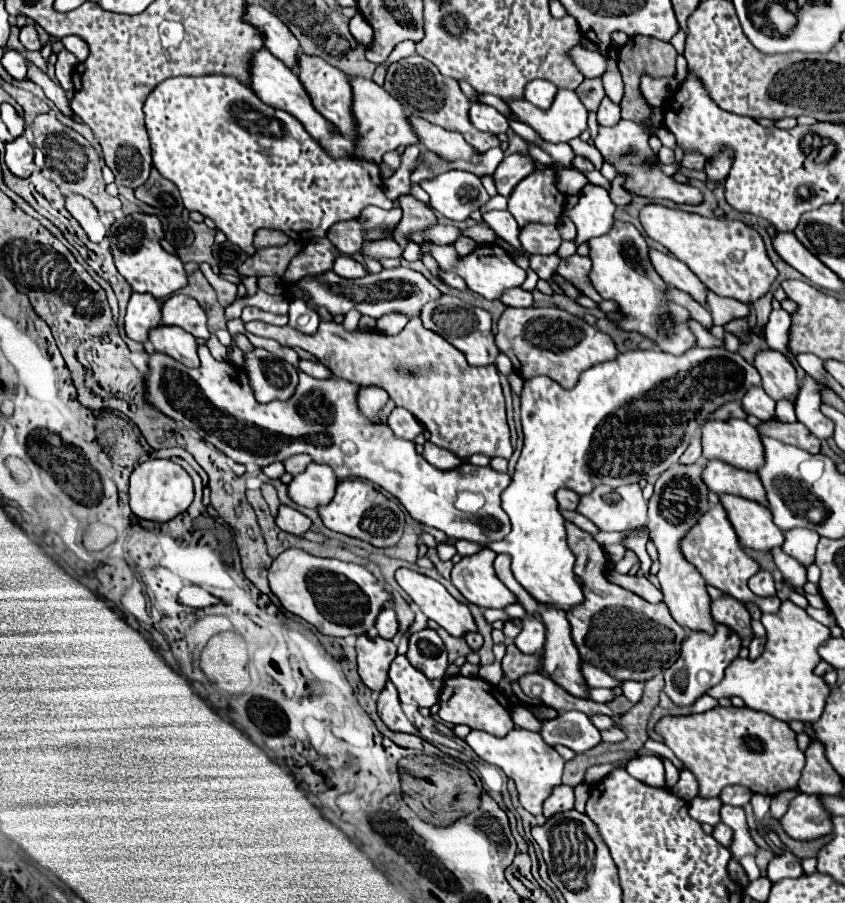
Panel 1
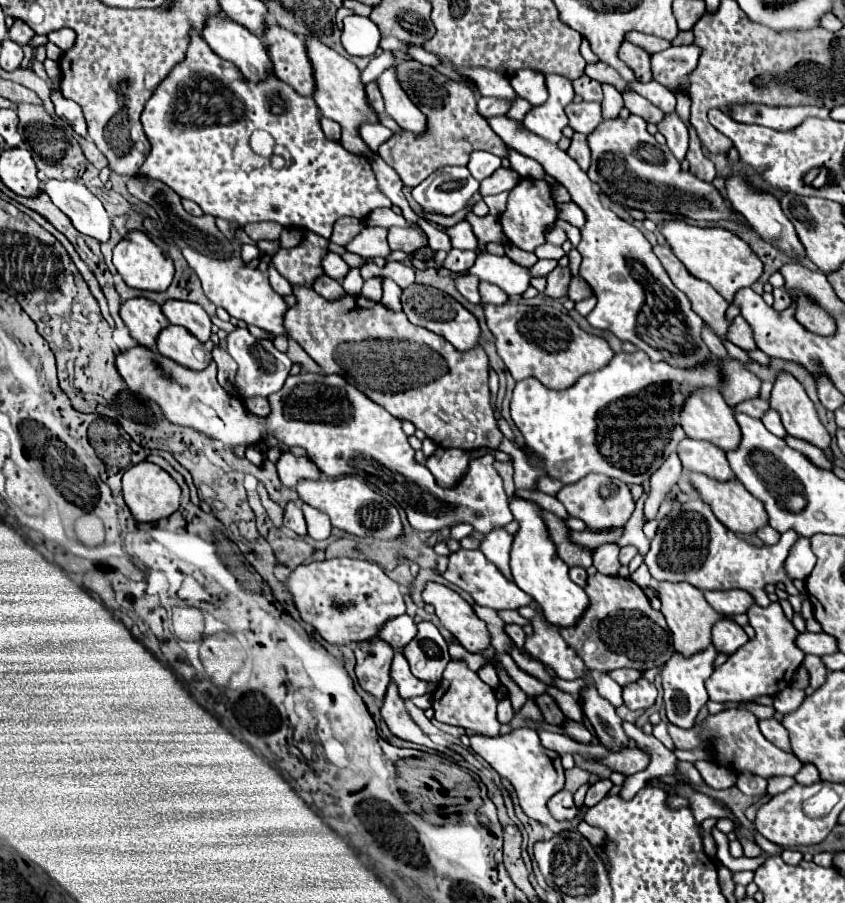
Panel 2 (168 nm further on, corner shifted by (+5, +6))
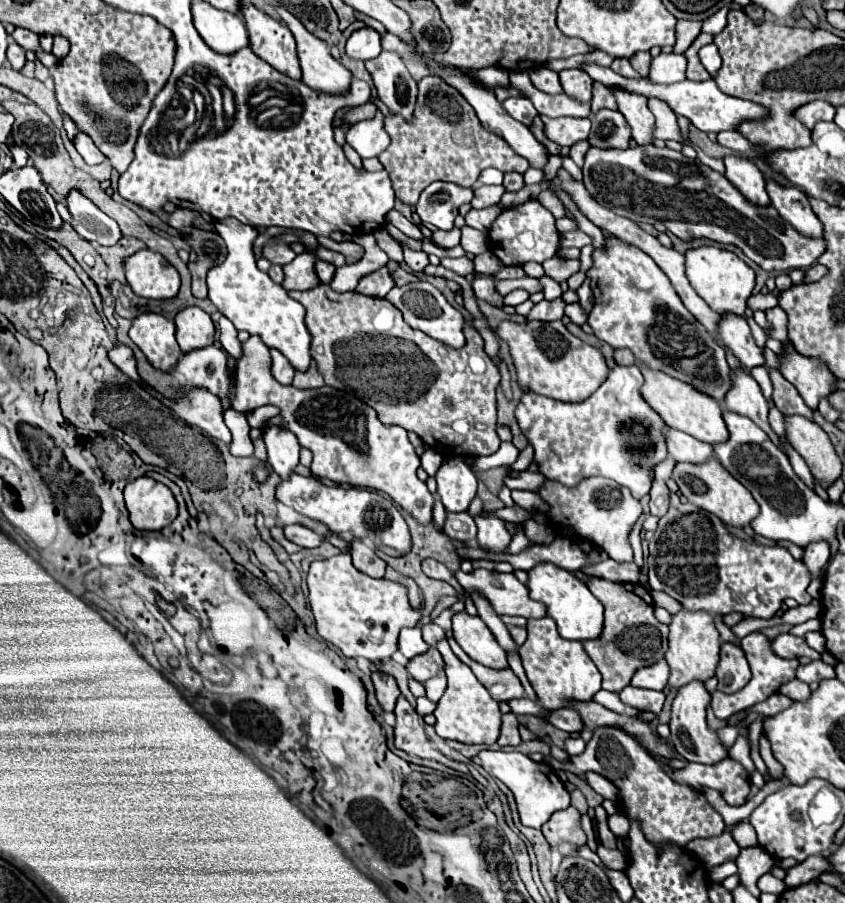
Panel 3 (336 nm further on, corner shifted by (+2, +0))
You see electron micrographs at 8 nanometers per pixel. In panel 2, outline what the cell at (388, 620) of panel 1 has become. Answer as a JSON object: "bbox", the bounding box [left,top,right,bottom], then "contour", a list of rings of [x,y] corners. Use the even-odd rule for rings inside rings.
{"bbox":[379,615,417,647],"contour":[[[399,615],[389,619],[379,629],[379,639],[387,641],[391,647],[405,647],[417,633],[415,621],[409,615]]]}

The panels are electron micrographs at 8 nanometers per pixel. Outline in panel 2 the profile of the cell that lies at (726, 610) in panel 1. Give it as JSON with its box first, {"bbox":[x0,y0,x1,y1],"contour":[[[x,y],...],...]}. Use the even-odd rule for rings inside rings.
{"bbox":[713,617,749,653],"contour":[[[723,617],[719,623],[713,625],[713,645],[721,653],[735,653],[747,641],[749,637],[743,631],[743,627],[729,617]]]}

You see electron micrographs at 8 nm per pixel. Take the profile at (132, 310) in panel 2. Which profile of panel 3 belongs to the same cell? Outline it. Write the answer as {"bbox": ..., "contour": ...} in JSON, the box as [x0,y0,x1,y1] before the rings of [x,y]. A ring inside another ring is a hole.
{"bbox":[130,313,182,373],"contour":[[[142,313],[130,327],[130,339],[140,347],[148,363],[162,373],[170,373],[182,357],[174,329],[174,321],[156,313]]]}

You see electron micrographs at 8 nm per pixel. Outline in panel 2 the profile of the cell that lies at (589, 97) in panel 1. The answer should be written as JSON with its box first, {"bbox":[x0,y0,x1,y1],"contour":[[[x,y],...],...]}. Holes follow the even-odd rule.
{"bbox":[573,75,603,101],"contour":[[[581,75],[579,79],[573,81],[573,89],[577,95],[581,95],[585,101],[601,101],[603,99],[603,91],[601,91],[601,83],[597,83],[595,79],[589,79],[587,75]]]}

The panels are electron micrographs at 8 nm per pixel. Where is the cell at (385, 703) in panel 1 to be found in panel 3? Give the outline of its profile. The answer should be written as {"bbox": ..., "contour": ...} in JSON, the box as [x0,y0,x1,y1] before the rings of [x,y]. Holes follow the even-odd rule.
{"bbox":[394,697,468,775],"contour":[[[404,697],[398,699],[396,709],[394,709],[394,715],[396,715],[394,743],[396,743],[398,749],[402,749],[402,751],[406,751],[410,755],[422,757],[422,759],[438,761],[438,763],[442,763],[442,765],[446,765],[446,767],[450,767],[454,771],[460,771],[460,773],[466,773],[468,775],[468,767],[464,763],[458,763],[458,761],[452,761],[452,759],[444,757],[432,745],[432,741],[424,733],[424,727],[418,721],[418,713],[414,711],[414,707]]]}

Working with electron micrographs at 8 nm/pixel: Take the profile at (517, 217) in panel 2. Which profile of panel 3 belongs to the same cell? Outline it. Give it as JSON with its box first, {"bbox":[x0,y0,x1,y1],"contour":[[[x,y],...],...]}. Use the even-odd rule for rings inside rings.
{"bbox":[488,199,560,265],"contour":[[[536,199],[504,209],[494,219],[488,237],[490,237],[490,251],[502,261],[502,265],[524,265],[528,261],[544,263],[546,259],[554,257],[560,249],[560,233],[554,227],[554,217]]]}

